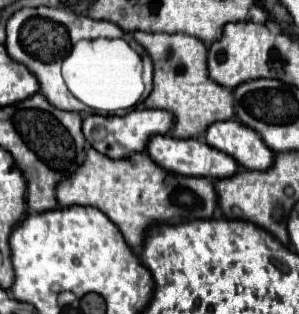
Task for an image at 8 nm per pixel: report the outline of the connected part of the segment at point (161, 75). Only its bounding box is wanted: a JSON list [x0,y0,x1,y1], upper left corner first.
[133,32,235,138]

